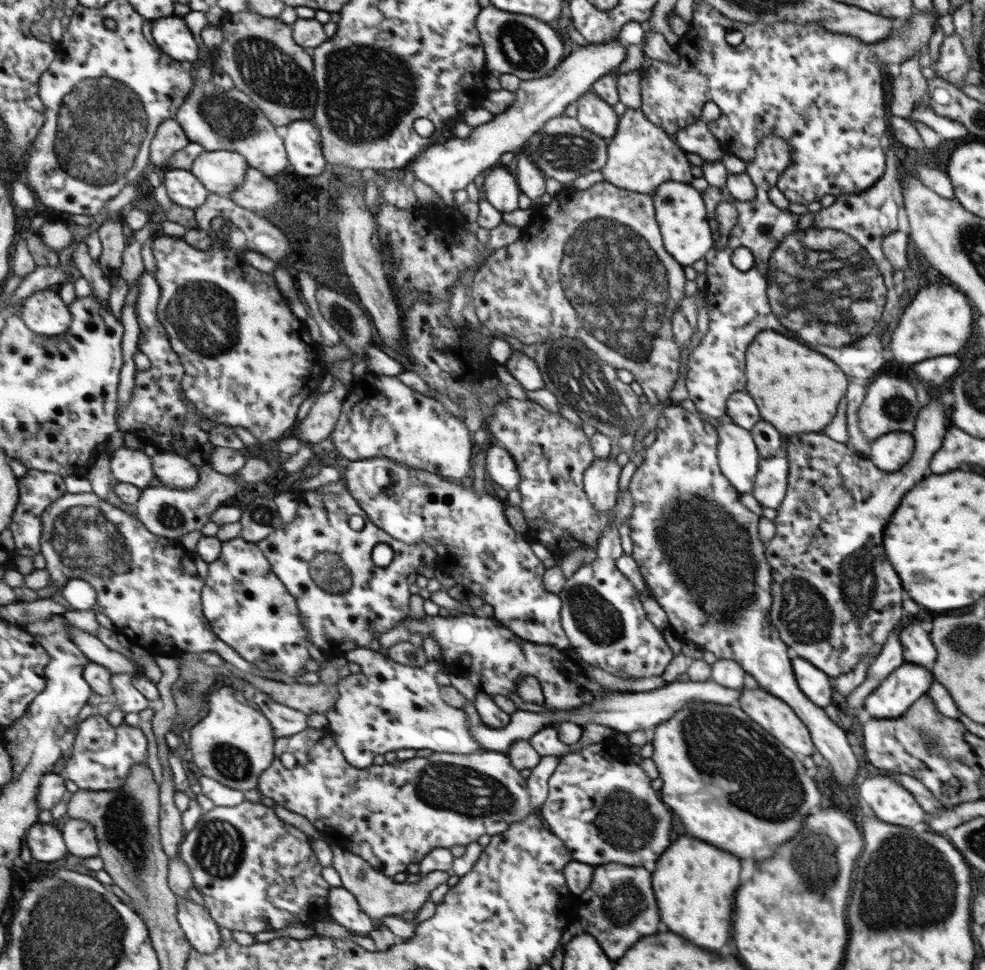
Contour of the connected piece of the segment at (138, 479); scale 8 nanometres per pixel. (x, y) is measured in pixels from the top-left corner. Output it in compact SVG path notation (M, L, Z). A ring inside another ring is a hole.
M124 446L115 452L111 460L116 482L129 482L143 489L160 485L154 460L142 449Z

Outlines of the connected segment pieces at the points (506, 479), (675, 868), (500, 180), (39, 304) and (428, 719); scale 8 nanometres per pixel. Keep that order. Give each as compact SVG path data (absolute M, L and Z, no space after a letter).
M492 444L486 451L486 471L490 478L504 490L517 490L521 484L521 472L512 453L501 445Z
M680 836L674 842L674 848L658 860L658 868L652 872L652 886L660 918L668 930L686 936L686 940L704 950L720 950L728 942L732 930L734 892L740 886L740 860L734 854L698 838Z
M506 166L492 168L492 171L486 174L483 192L485 199L506 216L519 208L519 196L522 192L517 178L510 174Z
M50 288L25 300L21 317L34 333L57 336L71 331L74 314L71 305L60 297L58 288Z
M366 646L350 651L346 656L348 661L360 666L360 672L342 678L339 682L341 698L332 711L327 712L329 726L337 736L337 743L345 755L358 769L372 767L372 760L378 754L386 754L392 750L413 748L422 750L430 748L433 752L469 755L476 751L484 751L480 741L472 735L468 725L468 713L464 709L450 705L442 696L442 686L434 680L434 675L429 674L423 667L412 667L390 659L379 651L374 651Z

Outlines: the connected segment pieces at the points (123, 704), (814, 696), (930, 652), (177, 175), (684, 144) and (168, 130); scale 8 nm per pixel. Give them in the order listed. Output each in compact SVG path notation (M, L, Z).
M113 673L114 699L117 707L125 713L139 713L150 706L150 699L134 684L136 676L134 673Z
M797 655L793 660L793 668L802 692L814 704L826 708L833 702L830 676L825 674L822 669L816 668L816 666Z
M906 621L899 630L899 639L903 646L903 657L912 664L932 668L936 662L936 650L930 642L928 632L919 621Z
M170 168L165 185L177 204L195 210L208 203L212 193L191 170Z
M703 121L696 122L691 129L679 128L675 142L686 152L696 153L708 161L720 161L724 152L708 129Z
M177 118L167 120L153 140L153 166L169 166L171 156L185 149L191 141Z

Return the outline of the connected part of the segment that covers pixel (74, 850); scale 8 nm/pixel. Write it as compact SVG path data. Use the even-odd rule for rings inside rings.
M71 819L63 828L70 855L82 860L101 855L98 834L90 822Z

